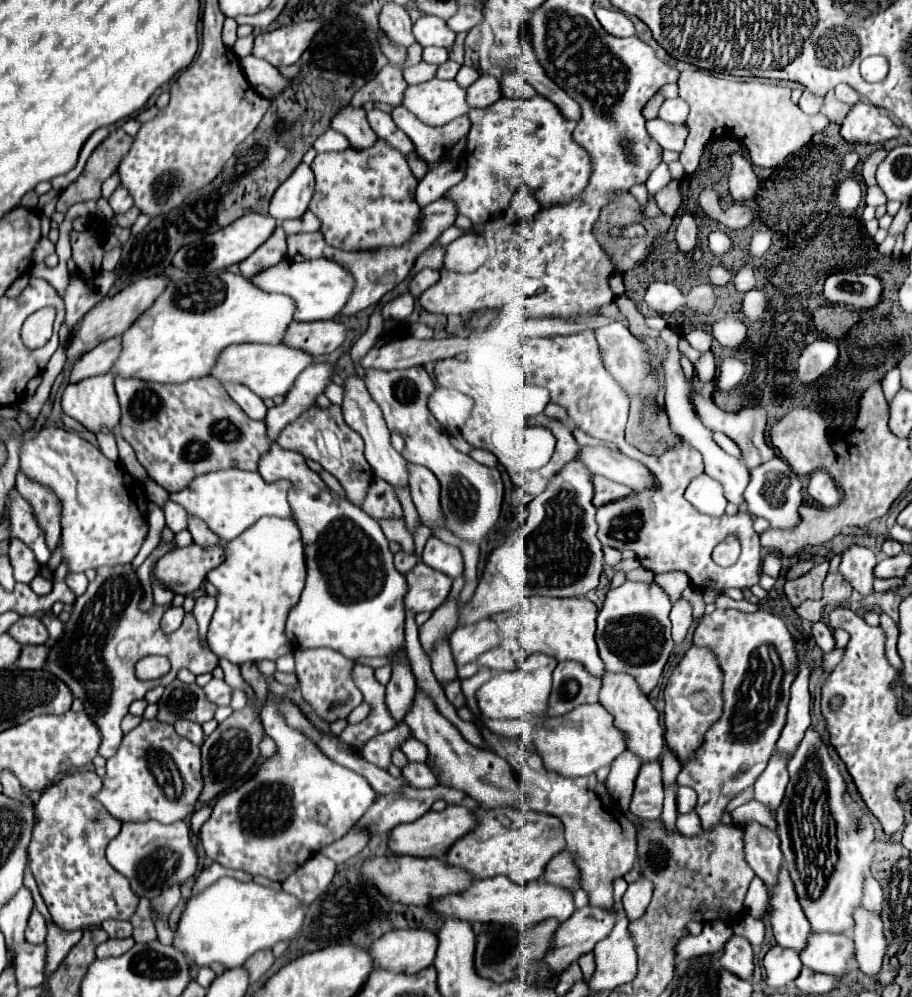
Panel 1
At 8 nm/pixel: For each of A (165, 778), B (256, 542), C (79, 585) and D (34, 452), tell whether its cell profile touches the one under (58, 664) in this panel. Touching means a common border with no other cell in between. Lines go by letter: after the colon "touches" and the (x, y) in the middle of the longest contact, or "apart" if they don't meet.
A: touches (117, 749)
B: touches (213, 652)
C: touches (84, 590)
D: touches (112, 564)

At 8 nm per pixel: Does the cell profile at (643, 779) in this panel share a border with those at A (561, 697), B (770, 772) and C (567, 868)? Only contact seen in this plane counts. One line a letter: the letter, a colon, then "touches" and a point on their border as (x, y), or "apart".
A: apart
B: apart
C: apart

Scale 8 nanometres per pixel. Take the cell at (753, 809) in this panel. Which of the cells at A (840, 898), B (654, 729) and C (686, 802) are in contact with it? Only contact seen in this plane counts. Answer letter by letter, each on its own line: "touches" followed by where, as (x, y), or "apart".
A: touches (776, 819)
B: apart
C: apart

